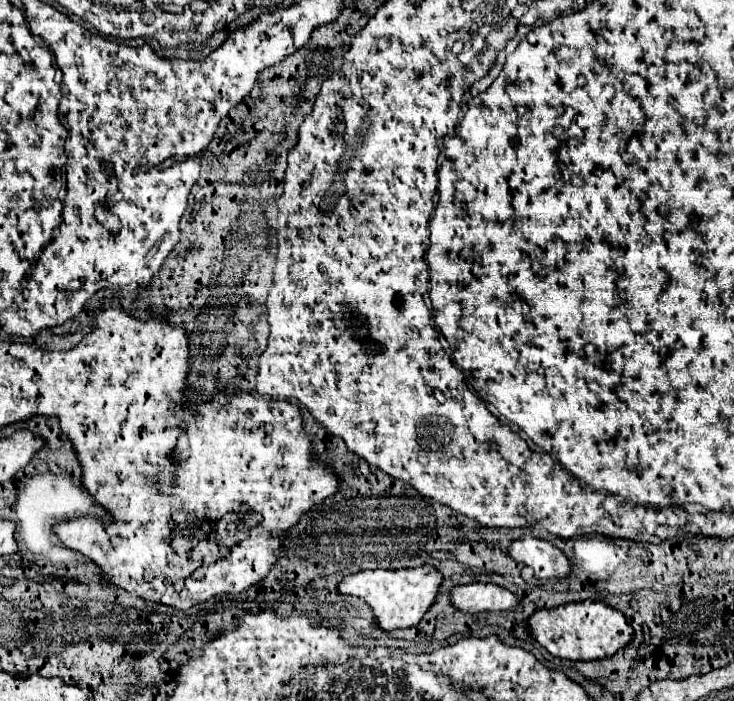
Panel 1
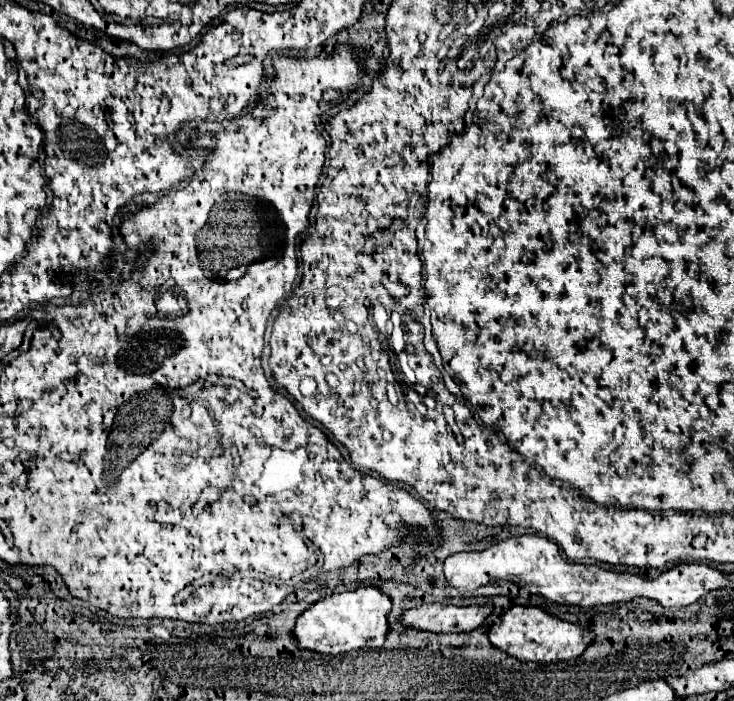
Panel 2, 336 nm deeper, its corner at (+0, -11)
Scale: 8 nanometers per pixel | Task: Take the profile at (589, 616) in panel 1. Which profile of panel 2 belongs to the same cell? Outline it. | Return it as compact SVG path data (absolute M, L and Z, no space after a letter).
M512 606L492 624L488 638L496 648L522 662L550 664L582 656L582 652L586 652L586 648L592 644L594 632L588 626L570 624L560 618L554 618L536 606Z

